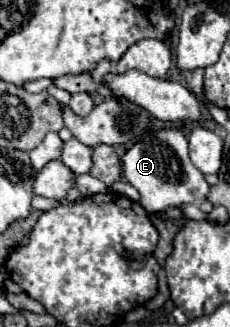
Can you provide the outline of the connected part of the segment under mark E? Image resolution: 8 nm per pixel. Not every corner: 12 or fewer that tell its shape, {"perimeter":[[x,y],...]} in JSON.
{"perimeter":[[180,130],[152,132],[122,158],[146,212],[198,204],[208,182]]}

